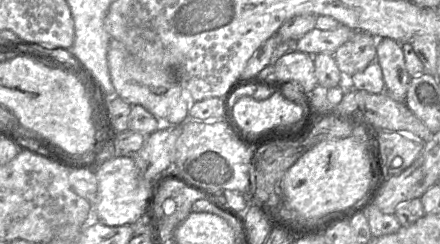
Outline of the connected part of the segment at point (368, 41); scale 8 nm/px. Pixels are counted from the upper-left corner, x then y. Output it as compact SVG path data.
M356 31L350 40L335 51L335 61L345 78L363 71L370 63L376 61L377 41L371 34Z

